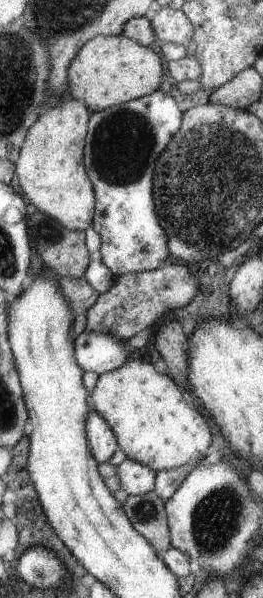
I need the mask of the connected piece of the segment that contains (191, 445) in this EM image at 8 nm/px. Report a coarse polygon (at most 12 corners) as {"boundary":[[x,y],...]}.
{"boundary":[[138,355],[92,408],[125,455],[196,467],[213,442],[172,377]]}

